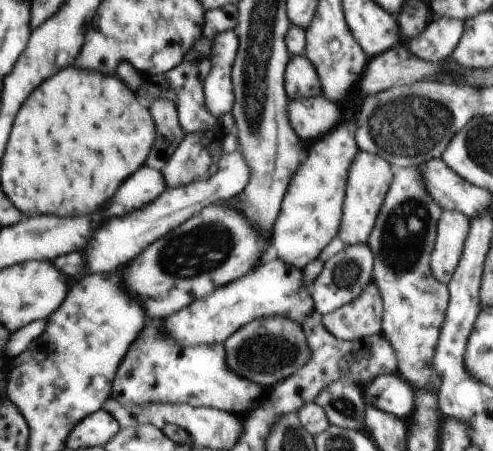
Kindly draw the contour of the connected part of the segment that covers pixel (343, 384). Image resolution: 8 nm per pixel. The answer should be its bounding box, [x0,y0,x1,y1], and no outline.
[314,379,366,430]

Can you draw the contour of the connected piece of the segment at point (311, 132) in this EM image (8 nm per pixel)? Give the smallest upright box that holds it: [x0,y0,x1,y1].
[289,96,342,140]

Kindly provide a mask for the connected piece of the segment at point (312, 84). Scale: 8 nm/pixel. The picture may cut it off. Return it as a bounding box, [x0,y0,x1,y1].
[284,54,320,98]

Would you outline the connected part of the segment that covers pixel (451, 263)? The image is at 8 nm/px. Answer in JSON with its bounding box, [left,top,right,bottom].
[431,211,471,284]

